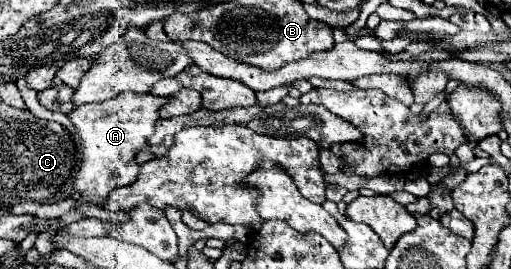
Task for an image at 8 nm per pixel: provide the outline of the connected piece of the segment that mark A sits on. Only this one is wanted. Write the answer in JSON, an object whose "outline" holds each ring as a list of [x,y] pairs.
{"outline":[[[121,92],[119,96],[101,102],[85,104],[69,112],[69,120],[79,130],[83,144],[83,156],[73,170],[75,190],[89,198],[89,202],[103,206],[109,192],[117,186],[127,186],[136,180],[138,165],[133,162],[139,148],[147,144],[147,138],[155,130],[159,110],[169,98],[159,98],[139,92]]]}

